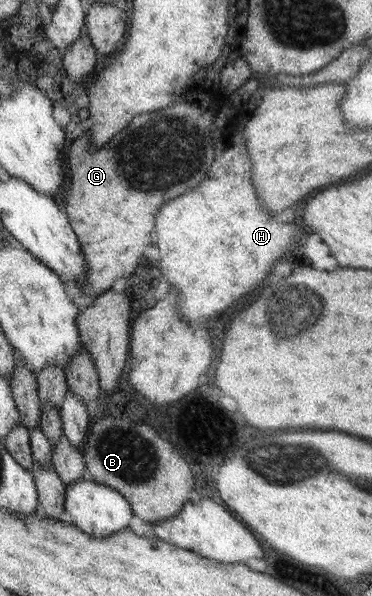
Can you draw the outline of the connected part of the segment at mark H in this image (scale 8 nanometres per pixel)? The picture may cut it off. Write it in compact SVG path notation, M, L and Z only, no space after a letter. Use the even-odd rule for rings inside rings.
M239 136L221 154L216 152L215 162L209 168L203 184L167 202L155 218L154 245L160 251L157 267L171 284L170 288L179 293L179 312L183 314L185 322L197 322L213 316L225 306L233 304L237 298L255 290L265 274L269 274L271 264L279 260L299 236L295 226L281 224L259 204L259 198L255 194L257 188L251 180L251 158L243 144L245 140Z

